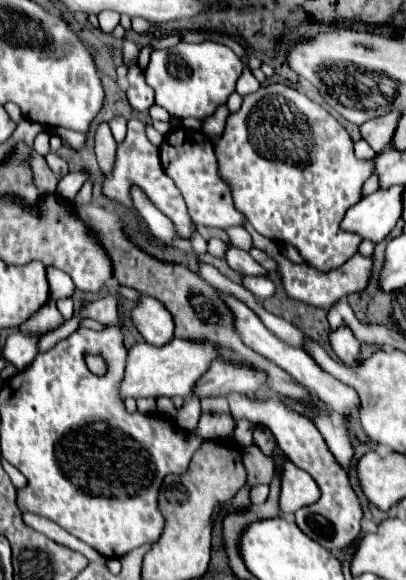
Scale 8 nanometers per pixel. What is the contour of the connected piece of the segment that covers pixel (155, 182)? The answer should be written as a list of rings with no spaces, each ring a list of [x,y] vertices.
[[[132,119],[128,121],[128,133],[126,133],[126,139],[122,143],[118,143],[118,149],[116,149],[116,161],[114,161],[114,167],[112,171],[104,177],[104,183],[102,183],[102,193],[120,203],[122,207],[130,209],[130,211],[136,211],[134,205],[132,205],[132,197],[130,197],[130,189],[132,187],[140,187],[146,197],[174,223],[174,229],[176,229],[176,235],[182,237],[182,239],[192,239],[192,235],[196,233],[196,225],[192,223],[188,211],[186,211],[186,205],[184,205],[184,199],[182,199],[182,193],[176,189],[174,181],[164,173],[162,169],[162,163],[160,163],[160,155],[158,155],[158,149],[148,141],[146,133],[144,133],[144,123],[140,123],[138,119]]]

